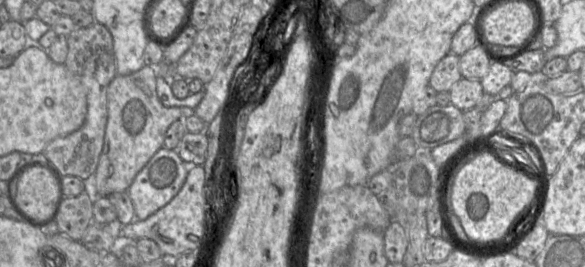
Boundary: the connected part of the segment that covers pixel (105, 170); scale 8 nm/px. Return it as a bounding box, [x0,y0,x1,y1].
[93,65,182,196]

